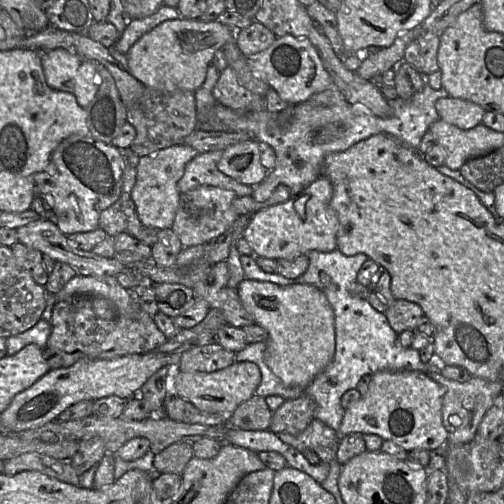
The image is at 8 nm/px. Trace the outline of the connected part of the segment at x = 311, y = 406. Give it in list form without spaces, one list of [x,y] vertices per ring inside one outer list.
[[[305,392],[295,399],[285,400],[273,412],[269,430],[275,434],[280,432],[300,434],[315,419],[315,410],[315,401]]]

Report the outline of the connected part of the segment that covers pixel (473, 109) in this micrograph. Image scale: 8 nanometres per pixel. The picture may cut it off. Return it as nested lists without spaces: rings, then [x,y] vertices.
[[[443,97],[435,102],[439,119],[462,130],[469,130],[481,124],[486,112],[479,105],[459,98]]]

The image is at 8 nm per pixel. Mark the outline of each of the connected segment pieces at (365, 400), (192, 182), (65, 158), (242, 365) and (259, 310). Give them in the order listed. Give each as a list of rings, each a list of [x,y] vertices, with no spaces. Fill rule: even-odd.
[[[418,370],[378,371],[371,375],[368,391],[351,404],[337,430],[340,439],[350,433],[376,434],[411,451],[444,447],[448,432],[443,424],[443,387]]]
[[[222,151],[199,153],[185,168],[183,177],[178,182],[178,190],[184,194],[199,186],[215,186],[232,190],[237,197],[251,196],[255,186],[242,184],[225,175],[218,169]]]
[[[73,134],[64,139],[53,151],[44,170],[34,175],[38,193],[43,193],[51,201],[54,223],[64,235],[93,231],[99,227],[102,211],[114,204],[121,195],[123,175],[123,153],[111,145],[95,140],[91,136]]]
[[[234,361],[228,367],[215,372],[171,372],[170,395],[177,395],[191,402],[197,409],[207,413],[230,415],[237,407],[251,398],[261,382],[258,366],[252,362]]]
[[[245,278],[237,288],[239,298],[245,309],[254,318],[255,324],[263,327],[267,333],[266,349],[264,352],[264,360],[271,371],[288,387],[303,387],[306,388],[314,378],[325,370],[325,368],[332,362],[335,353],[335,316],[330,303],[325,294],[312,284],[292,284],[281,286],[269,281],[258,281]]]

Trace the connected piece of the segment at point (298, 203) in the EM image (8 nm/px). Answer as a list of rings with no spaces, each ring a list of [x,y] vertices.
[[[319,175],[299,194],[285,202],[263,208],[252,215],[242,236],[247,240],[255,256],[271,259],[294,259],[309,251],[330,252],[337,249],[339,219],[331,207],[333,195],[331,181]]]

